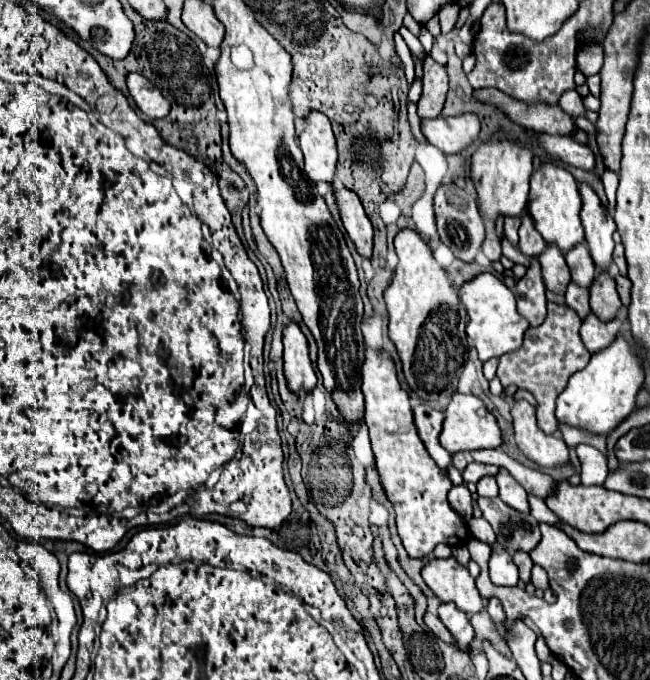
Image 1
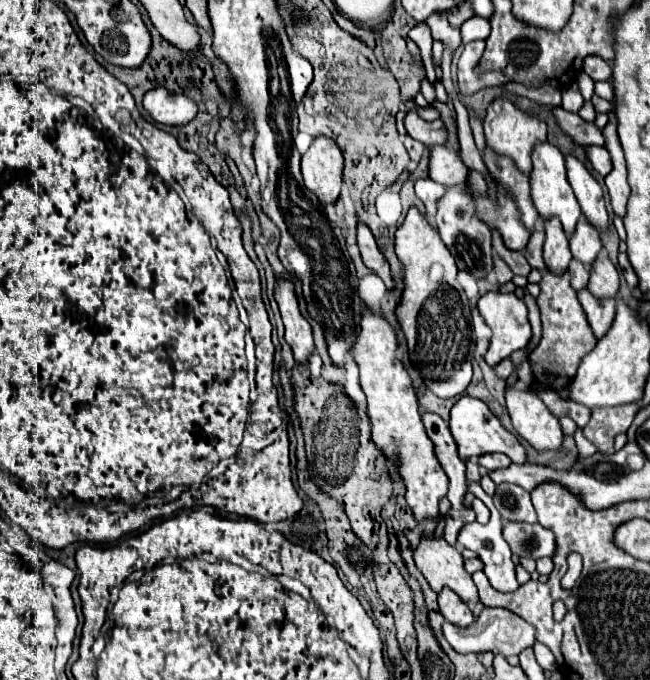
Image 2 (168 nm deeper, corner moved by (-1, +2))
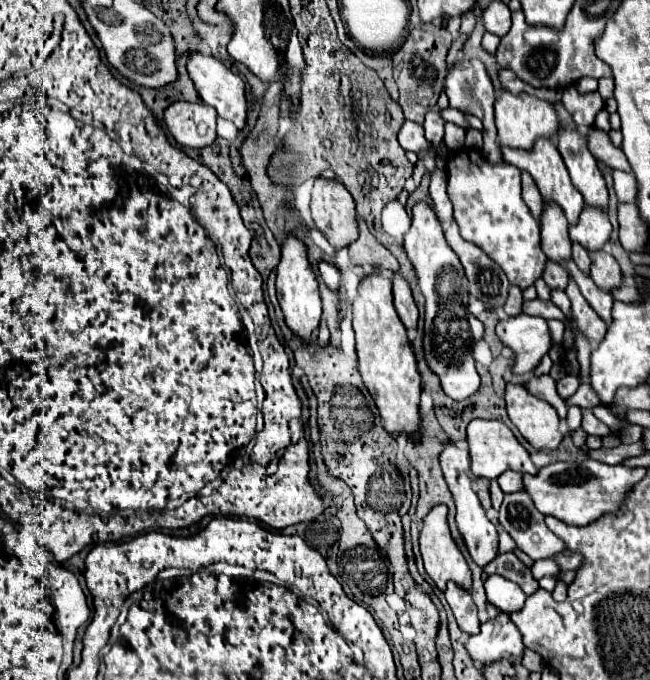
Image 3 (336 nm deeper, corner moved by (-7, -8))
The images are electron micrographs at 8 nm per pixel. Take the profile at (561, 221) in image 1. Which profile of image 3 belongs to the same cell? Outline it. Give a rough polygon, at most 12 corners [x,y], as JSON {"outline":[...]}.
{"outline":[[551,140],[527,154],[501,148],[505,162],[533,176],[547,204],[569,224],[585,206]]}

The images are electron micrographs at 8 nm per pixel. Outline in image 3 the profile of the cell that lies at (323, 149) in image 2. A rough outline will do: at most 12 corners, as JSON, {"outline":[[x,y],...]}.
{"outline":[[315,178],[311,212],[335,250],[357,238],[355,202]]}

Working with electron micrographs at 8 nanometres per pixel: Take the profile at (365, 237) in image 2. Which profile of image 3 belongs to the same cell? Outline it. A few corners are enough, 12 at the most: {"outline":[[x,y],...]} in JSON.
{"outline":[[391,274],[393,304],[401,322],[415,328],[419,312],[409,284]]}

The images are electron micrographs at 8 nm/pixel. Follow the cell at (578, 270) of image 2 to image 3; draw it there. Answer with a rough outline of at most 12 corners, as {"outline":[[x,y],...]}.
{"outline":[[573,244],[573,260],[583,274],[589,274],[591,258],[583,246]]}

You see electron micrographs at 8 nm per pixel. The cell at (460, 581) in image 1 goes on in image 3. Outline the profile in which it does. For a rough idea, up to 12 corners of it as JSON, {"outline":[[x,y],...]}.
{"outline":[[447,506],[423,520],[421,556],[445,592],[471,590],[471,570],[449,534]]}

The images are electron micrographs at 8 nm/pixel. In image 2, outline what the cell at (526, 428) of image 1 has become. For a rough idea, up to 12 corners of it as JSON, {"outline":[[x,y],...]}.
{"outline":[[505,390],[515,430],[535,450],[557,450],[557,416],[529,390]]}

